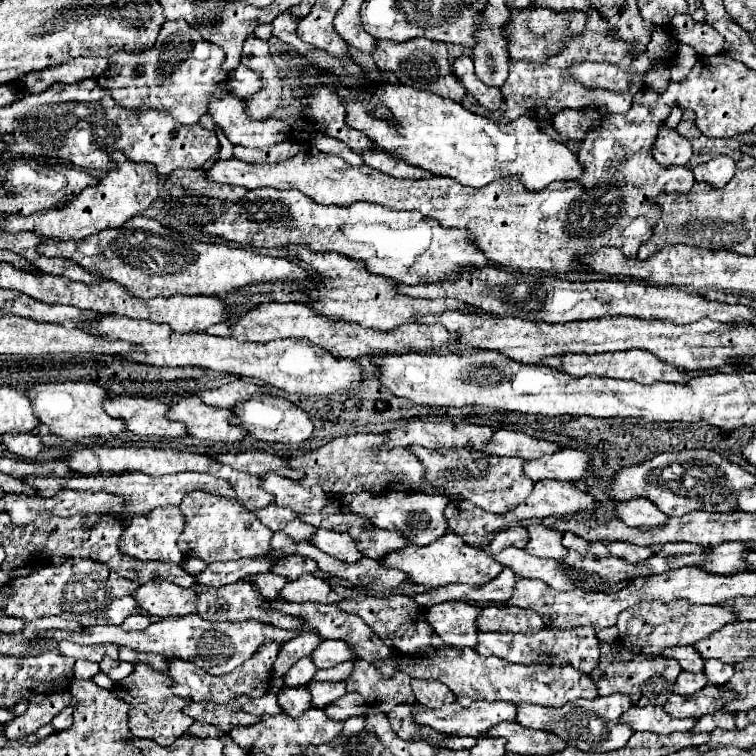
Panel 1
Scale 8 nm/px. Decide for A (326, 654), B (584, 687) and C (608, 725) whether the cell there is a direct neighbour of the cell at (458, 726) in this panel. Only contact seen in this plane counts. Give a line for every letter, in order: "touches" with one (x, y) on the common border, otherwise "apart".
A: apart
B: touches (484, 700)
C: touches (515, 710)

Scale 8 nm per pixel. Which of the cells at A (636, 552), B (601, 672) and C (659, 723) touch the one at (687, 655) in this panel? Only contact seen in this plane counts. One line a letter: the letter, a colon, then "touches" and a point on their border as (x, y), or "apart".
A: apart
B: touches (675, 660)
C: apart

